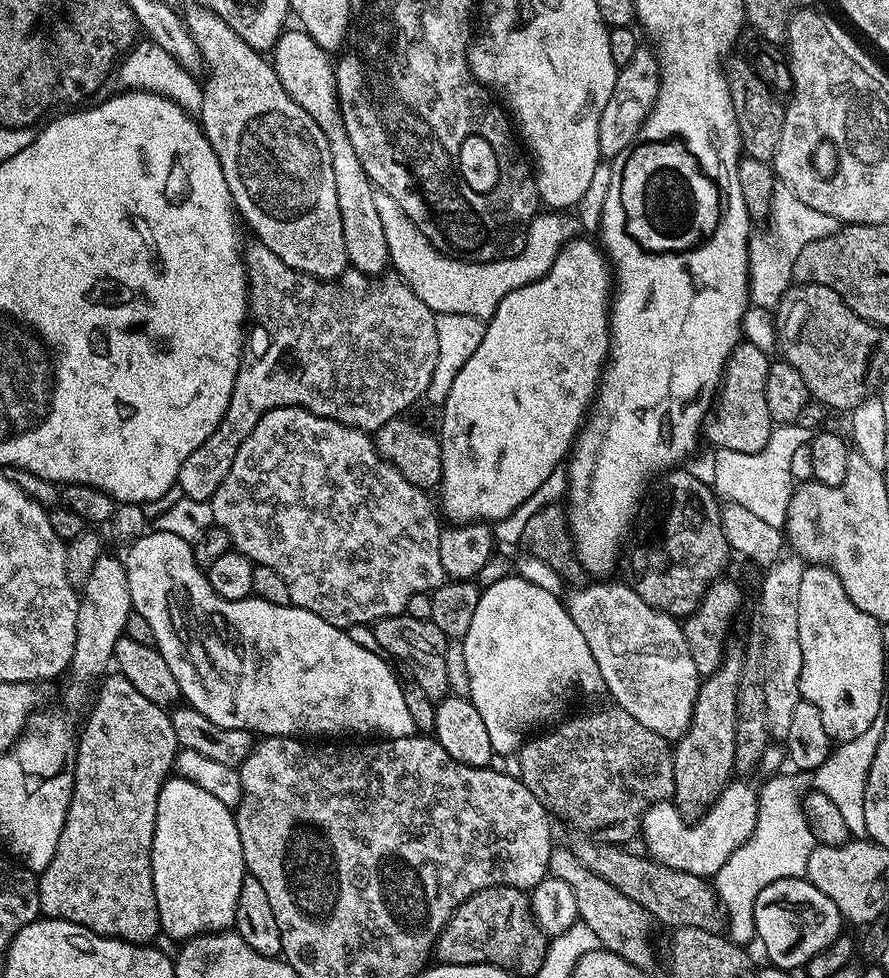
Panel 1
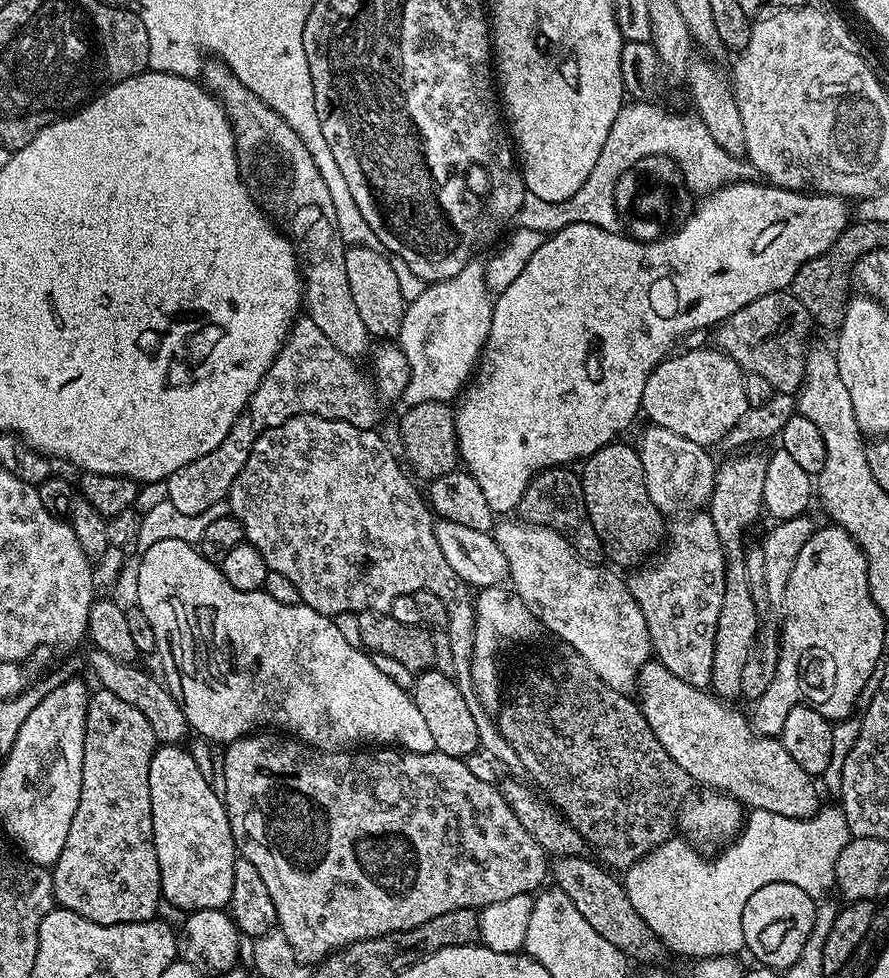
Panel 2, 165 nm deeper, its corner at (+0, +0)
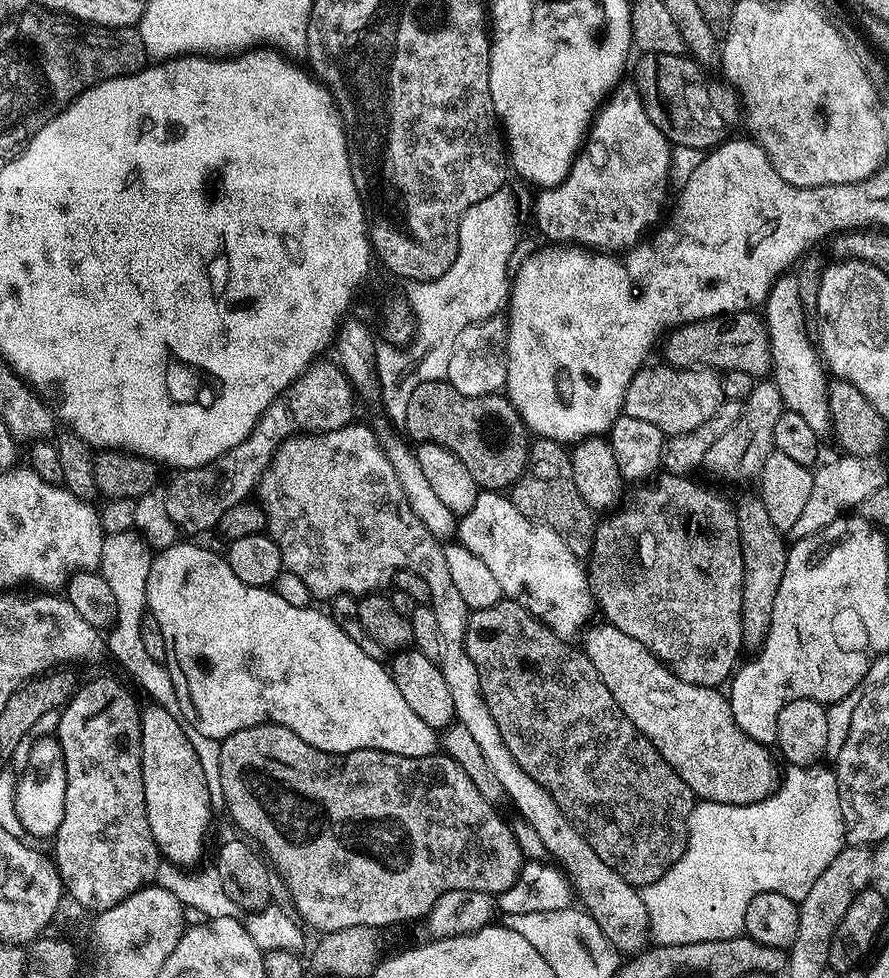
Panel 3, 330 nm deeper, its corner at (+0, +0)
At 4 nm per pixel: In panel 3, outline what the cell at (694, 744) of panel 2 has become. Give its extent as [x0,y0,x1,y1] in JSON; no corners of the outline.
[582,622,778,804]

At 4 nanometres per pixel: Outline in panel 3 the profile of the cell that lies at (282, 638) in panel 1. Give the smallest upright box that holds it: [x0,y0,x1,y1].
[146,542,438,758]

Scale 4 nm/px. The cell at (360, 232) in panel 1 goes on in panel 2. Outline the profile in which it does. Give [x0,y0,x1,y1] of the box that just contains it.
[345,245,406,340]

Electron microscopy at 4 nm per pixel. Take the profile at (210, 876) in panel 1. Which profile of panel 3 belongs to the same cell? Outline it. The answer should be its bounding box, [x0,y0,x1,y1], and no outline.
[140,704,214,866]

